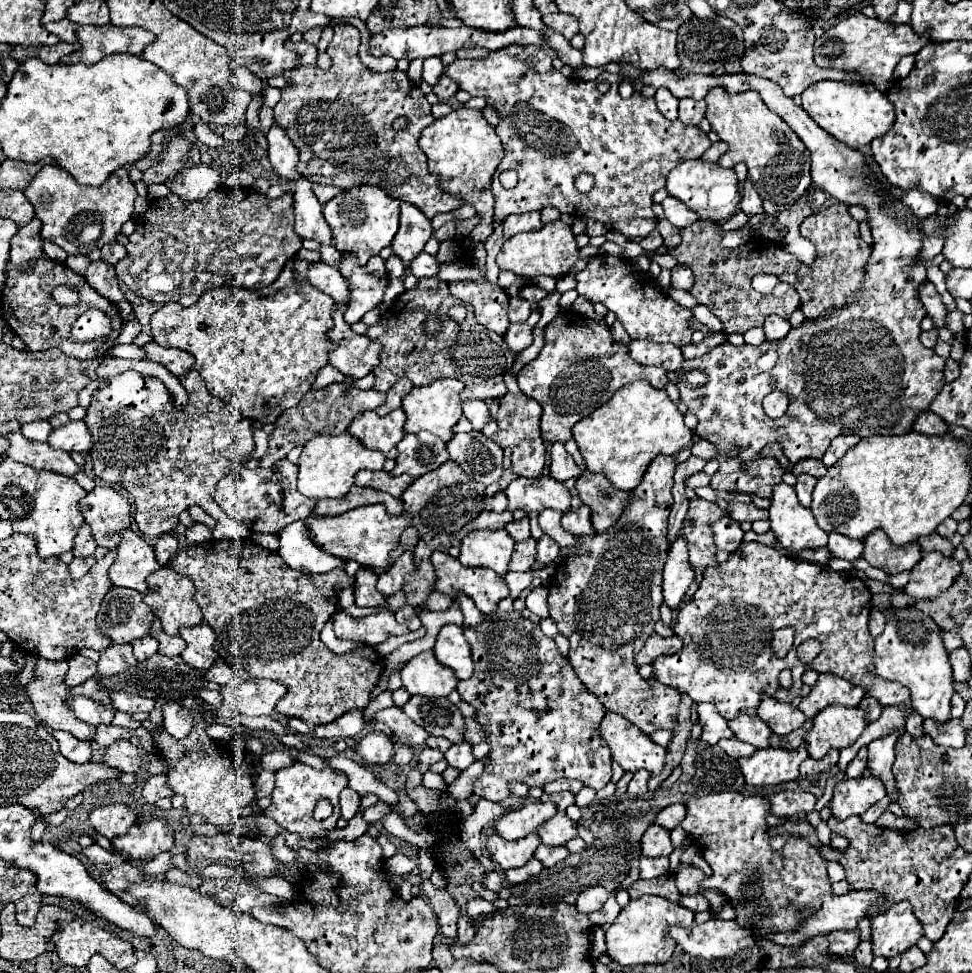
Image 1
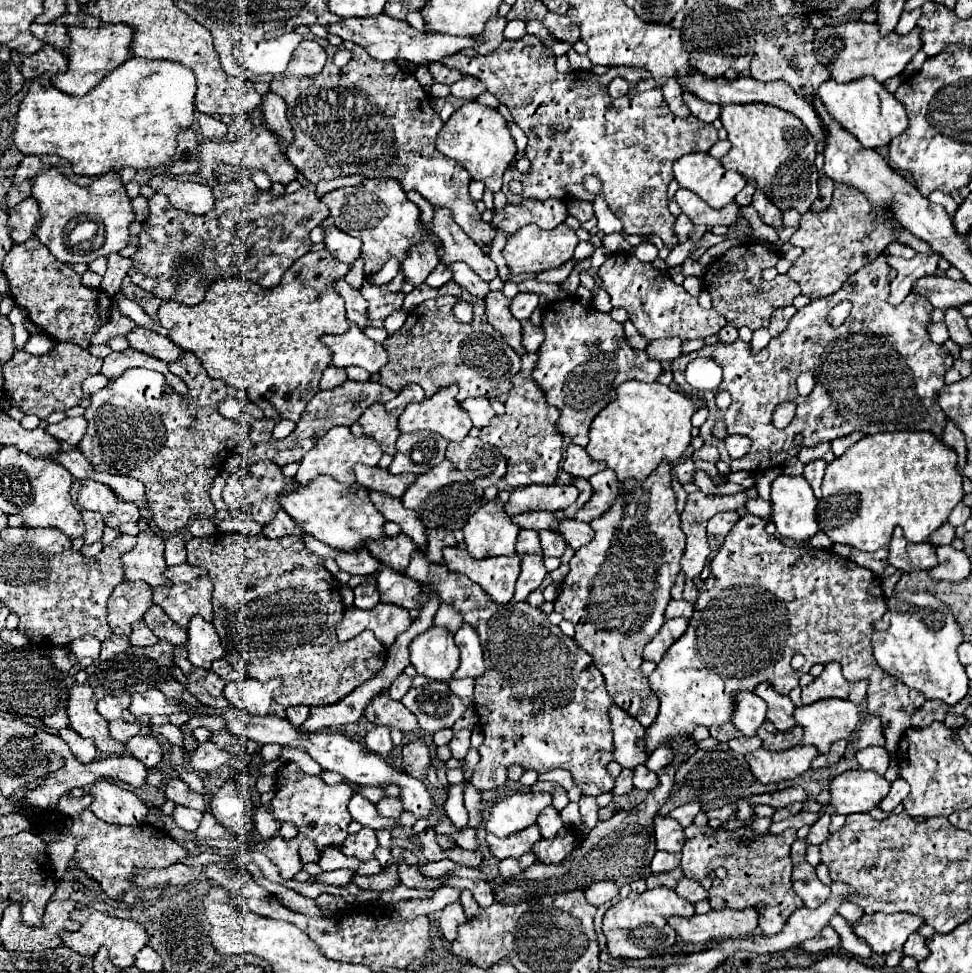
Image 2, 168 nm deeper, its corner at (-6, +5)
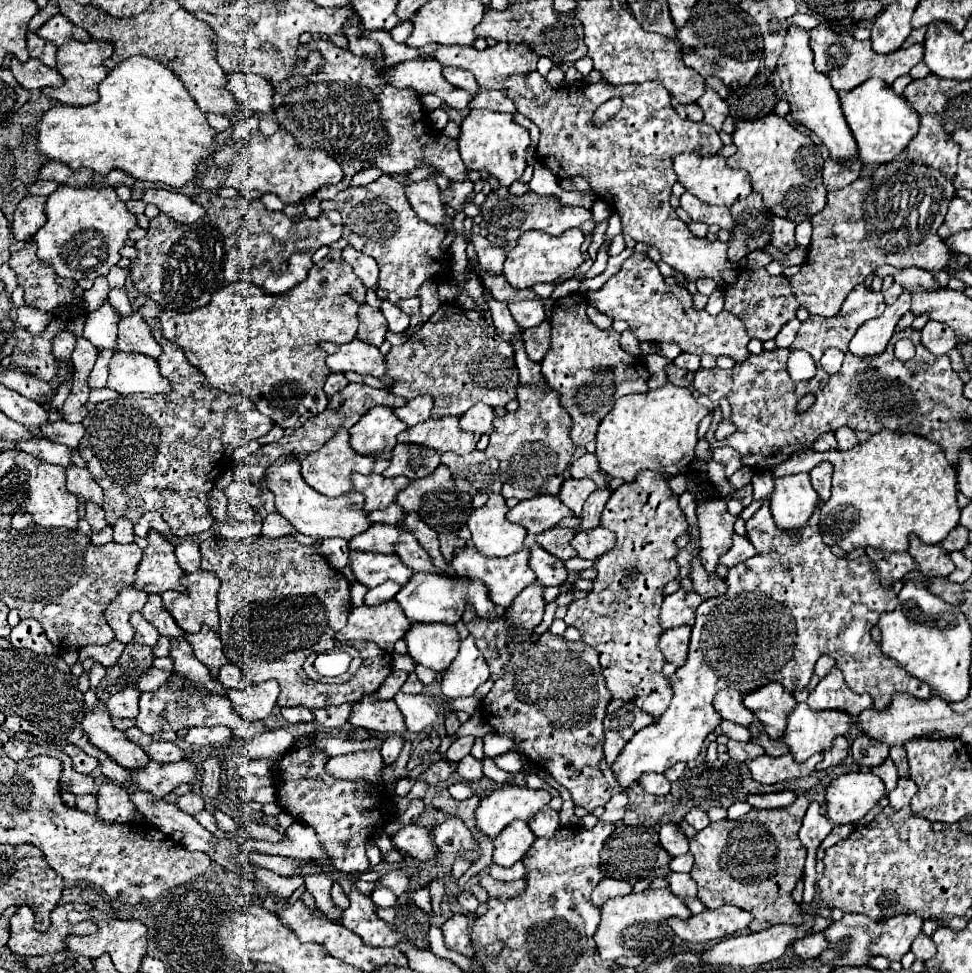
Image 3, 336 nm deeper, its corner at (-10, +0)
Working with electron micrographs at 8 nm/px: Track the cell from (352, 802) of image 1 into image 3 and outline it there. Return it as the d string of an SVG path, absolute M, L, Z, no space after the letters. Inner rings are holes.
M418 825L402 827L398 833L392 835L392 843L398 849L408 851L410 857L414 857L418 861L432 861L438 851L438 847L432 839L432 833L424 827L418 827Z

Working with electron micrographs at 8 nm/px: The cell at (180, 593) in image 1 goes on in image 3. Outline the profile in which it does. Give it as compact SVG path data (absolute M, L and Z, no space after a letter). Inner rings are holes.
M194 571L182 577L182 585L186 587L184 593L178 591L164 591L162 603L182 627L184 633L196 633L202 625L208 625L212 631L218 631L218 589L220 579L208 571Z

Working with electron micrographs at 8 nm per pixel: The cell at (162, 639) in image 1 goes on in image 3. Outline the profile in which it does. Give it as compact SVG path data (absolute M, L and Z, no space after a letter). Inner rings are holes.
M150 595L148 603L140 611L148 623L152 623L160 635L166 637L182 637L182 629L176 625L172 615L164 609L160 595Z

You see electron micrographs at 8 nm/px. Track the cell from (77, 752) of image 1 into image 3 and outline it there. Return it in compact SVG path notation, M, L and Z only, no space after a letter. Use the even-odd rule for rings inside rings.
M66 745L64 747L64 753L72 757L72 767L78 771L78 773L84 773L84 775L90 775L96 767L98 767L98 761L90 755L86 755L80 747L74 747L74 745Z

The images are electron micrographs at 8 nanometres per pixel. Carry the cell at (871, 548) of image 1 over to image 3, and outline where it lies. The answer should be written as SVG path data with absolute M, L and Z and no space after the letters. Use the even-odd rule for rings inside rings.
M916 535L910 537L908 551L926 577L948 577L950 571L956 569L948 551L944 551L940 545L920 543L920 539L916 539Z

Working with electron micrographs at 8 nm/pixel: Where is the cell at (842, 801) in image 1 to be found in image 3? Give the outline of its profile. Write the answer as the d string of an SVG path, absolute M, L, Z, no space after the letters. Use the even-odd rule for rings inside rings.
M872 771L836 777L826 789L826 815L834 825L856 823L886 795L884 783Z

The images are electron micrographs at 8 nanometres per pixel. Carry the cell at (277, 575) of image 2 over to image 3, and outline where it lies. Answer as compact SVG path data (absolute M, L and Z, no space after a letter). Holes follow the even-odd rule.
M208 537L200 543L202 553L202 569L218 575L222 587L218 591L218 613L220 613L220 639L224 645L224 655L230 663L240 667L240 671L250 679L250 683L260 683L274 679L280 683L280 707L328 707L354 703L362 695L374 693L380 689L384 679L392 673L392 655L376 647L372 641L356 641L354 647L360 651L364 663L356 671L356 675L344 685L324 685L318 681L310 681L304 673L302 663L316 651L316 639L330 639L338 629L346 625L348 613L352 609L350 603L350 583L348 579L328 565L324 555L316 551L312 545L300 545L294 537L246 537L246 539L224 539L224 537Z

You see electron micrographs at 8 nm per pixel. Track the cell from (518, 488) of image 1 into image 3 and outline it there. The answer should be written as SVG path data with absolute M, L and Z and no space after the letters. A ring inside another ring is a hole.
M538 495L528 501L520 501L506 513L510 523L520 523L528 535L538 535L556 527L562 519L572 517L574 513L552 495Z

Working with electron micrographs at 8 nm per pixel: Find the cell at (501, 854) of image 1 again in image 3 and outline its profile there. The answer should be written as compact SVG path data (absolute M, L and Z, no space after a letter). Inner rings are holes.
M516 821L504 827L504 831L492 839L494 843L494 853L492 861L500 867L512 867L516 861L524 857L524 853L530 849L534 843L534 833L530 831L526 821Z

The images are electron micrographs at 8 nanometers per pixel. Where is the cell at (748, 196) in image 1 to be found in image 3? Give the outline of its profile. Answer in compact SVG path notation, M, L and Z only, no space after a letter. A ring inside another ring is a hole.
M774 217L772 219L772 227L774 227L772 245L778 247L784 253L790 253L796 247L796 239L794 239L796 223L792 223L788 219L782 219L782 217Z

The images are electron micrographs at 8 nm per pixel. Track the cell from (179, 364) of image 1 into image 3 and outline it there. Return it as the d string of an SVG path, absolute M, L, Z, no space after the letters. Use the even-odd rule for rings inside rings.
M134 311L128 317L120 317L118 321L118 345L116 351L134 351L148 357L158 357L162 347L154 341L148 323Z

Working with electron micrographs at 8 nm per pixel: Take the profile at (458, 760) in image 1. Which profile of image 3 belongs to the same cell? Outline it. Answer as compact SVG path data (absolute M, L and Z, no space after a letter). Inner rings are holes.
M458 737L458 739L448 747L448 751L444 753L444 757L446 757L448 761L460 761L464 755L470 753L472 743L474 743L474 737Z

